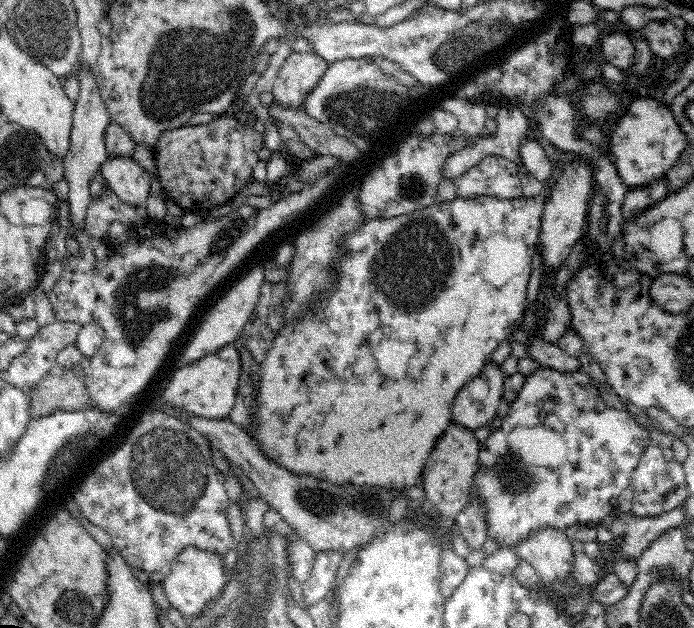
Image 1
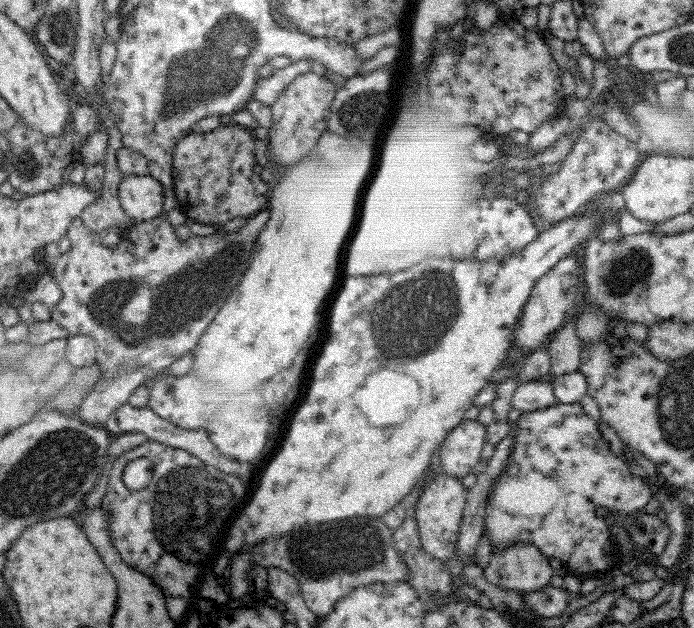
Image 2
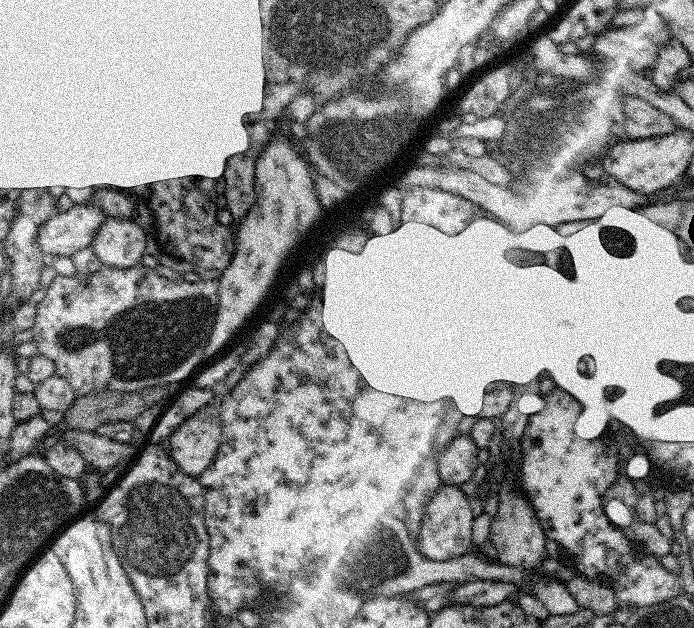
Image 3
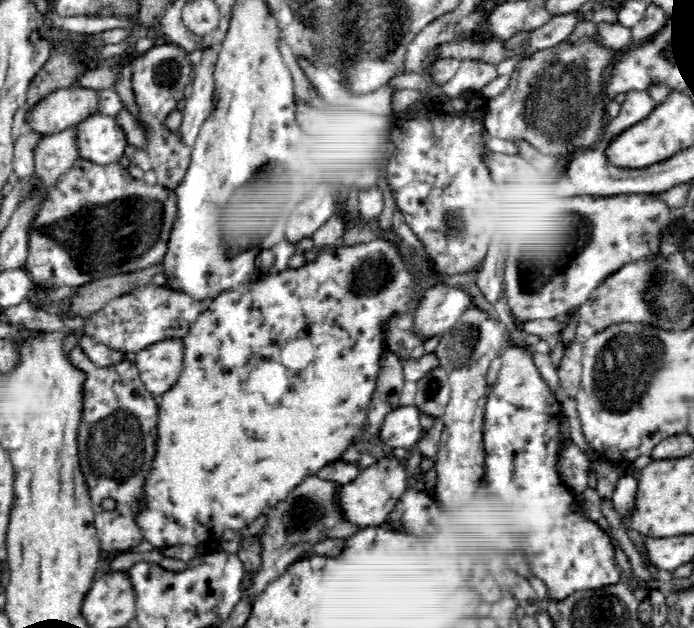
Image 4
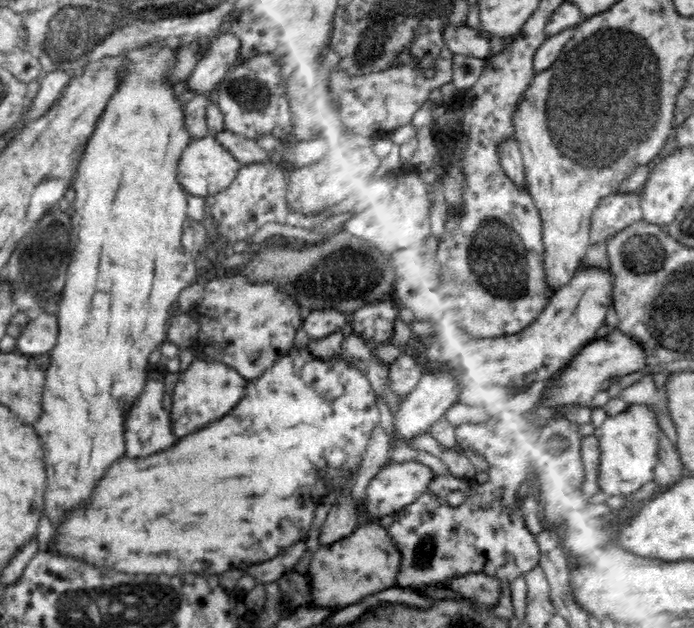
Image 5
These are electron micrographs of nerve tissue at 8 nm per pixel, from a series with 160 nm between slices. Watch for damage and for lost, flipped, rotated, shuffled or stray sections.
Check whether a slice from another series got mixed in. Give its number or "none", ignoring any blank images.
none

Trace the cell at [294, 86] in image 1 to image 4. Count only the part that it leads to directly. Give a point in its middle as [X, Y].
[200, 105]

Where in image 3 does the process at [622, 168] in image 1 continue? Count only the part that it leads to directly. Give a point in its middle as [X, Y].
[648, 166]

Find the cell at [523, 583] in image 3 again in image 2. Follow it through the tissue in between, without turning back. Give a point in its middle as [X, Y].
[329, 560]

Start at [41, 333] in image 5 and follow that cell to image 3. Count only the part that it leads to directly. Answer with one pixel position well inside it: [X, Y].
[56, 393]

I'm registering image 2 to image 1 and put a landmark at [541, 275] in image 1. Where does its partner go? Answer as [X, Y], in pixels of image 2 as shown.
[544, 322]

